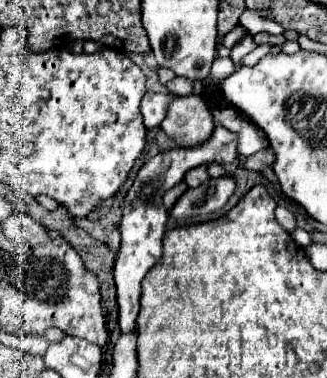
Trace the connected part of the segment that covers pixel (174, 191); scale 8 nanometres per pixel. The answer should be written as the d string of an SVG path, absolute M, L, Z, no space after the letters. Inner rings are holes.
M182 181L182 183L178 183L176 187L168 189L168 191L166 191L166 195L164 195L164 205L166 205L168 209L172 209L172 205L176 203L176 199L178 199L186 189L188 189L188 187L186 187L186 183L184 183L184 181Z

